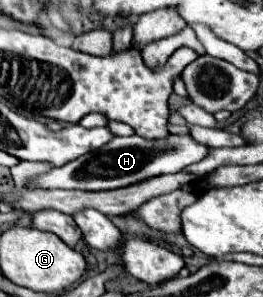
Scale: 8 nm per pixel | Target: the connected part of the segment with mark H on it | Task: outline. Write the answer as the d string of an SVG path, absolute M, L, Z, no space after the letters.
M137 134L127 138L113 138L107 146L83 154L65 166L39 176L33 180L33 188L79 188L79 190L113 190L131 186L145 178L181 172L185 166L199 162L207 156L207 146L197 144L189 134L187 136L167 136L163 140L145 140Z

